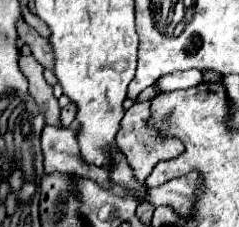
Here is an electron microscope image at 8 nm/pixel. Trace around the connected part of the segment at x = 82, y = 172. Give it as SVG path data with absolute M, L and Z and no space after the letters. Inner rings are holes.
M46 125L42 131L42 153L46 173L76 173L80 177L96 181L104 189L110 187L110 175L106 169L82 161L74 129Z

